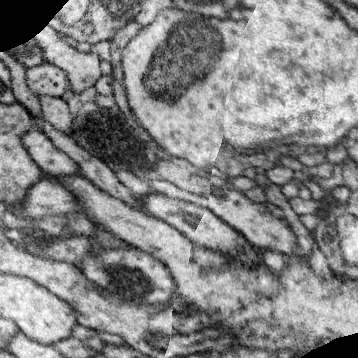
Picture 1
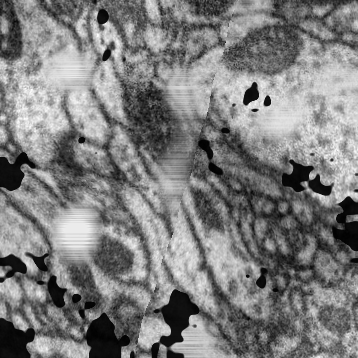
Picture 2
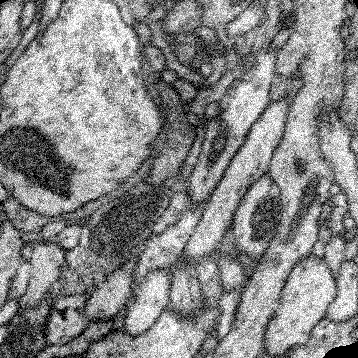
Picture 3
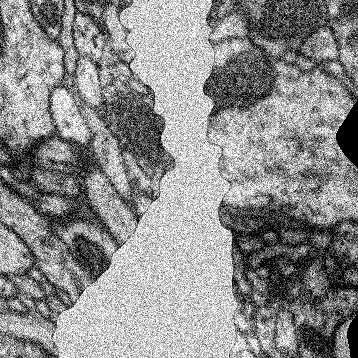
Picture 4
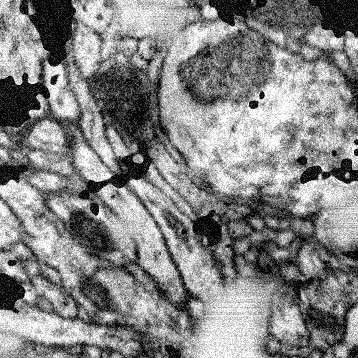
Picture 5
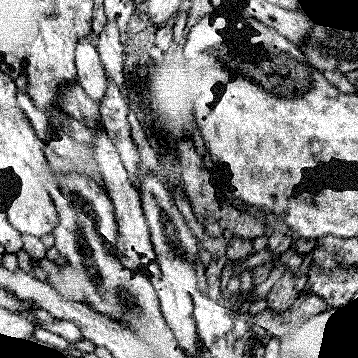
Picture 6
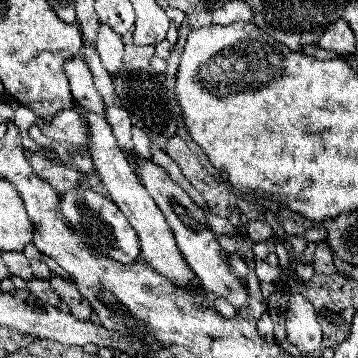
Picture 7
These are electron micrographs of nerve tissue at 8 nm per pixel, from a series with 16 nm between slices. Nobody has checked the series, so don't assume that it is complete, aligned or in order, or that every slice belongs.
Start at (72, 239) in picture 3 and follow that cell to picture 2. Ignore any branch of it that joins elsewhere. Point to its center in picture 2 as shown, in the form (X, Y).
(165, 71)

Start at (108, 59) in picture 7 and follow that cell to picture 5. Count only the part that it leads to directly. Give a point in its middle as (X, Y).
(87, 44)

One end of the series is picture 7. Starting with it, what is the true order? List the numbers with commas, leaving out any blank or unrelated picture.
7, 1, 5, 4, 3, 6, 2

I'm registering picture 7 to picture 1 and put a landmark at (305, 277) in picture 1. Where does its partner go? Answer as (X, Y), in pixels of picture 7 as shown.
(250, 334)

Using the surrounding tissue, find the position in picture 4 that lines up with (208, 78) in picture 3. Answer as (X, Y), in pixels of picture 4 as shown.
(253, 269)

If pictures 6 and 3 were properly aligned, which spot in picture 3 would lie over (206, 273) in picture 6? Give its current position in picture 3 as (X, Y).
(218, 98)

